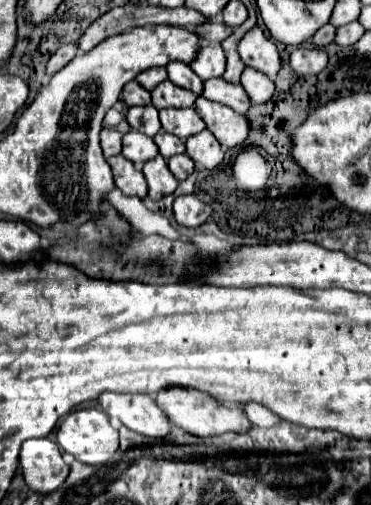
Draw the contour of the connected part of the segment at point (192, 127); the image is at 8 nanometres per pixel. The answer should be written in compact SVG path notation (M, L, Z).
M189 107L189 109L161 109L159 121L163 125L163 131L173 133L181 139L187 139L187 137L205 129L203 119L197 115L197 111L193 107Z

